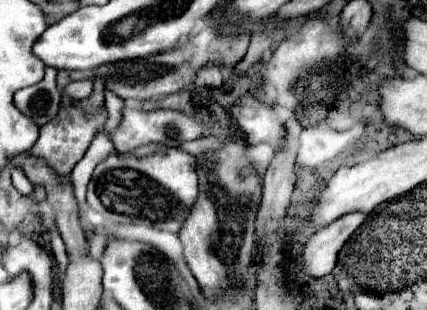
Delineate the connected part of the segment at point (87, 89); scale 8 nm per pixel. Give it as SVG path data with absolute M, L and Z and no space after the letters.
M85 79L85 81L73 81L63 91L81 101L81 99L87 99L93 93L93 83L89 79Z

